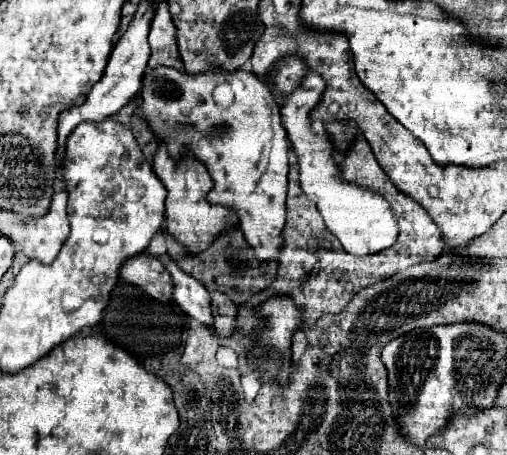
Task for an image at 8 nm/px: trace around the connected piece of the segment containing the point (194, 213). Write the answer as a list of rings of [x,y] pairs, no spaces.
[[[166,148],[156,150],[154,158],[154,174],[162,180],[162,184],[168,190],[166,196],[166,230],[188,248],[188,252],[204,252],[206,244],[214,240],[212,236],[218,236],[222,228],[230,228],[230,224],[238,224],[238,218],[232,212],[226,212],[226,208],[210,204],[206,200],[206,192],[212,188],[210,174],[206,172],[204,164],[198,164],[192,156],[186,156],[182,164],[174,164],[168,160]]]

